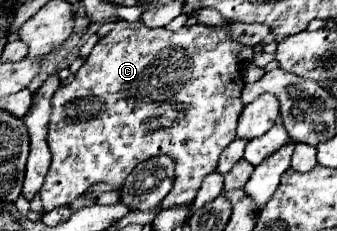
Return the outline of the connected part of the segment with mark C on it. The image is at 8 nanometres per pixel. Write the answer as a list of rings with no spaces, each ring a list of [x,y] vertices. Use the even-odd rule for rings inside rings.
[[[120,20],[112,32],[98,40],[76,78],[70,84],[60,86],[52,96],[52,118],[48,124],[52,164],[40,190],[44,212],[70,204],[96,182],[106,182],[116,188],[136,164],[160,154],[174,160],[176,172],[176,184],[162,200],[160,208],[190,204],[196,198],[204,176],[216,170],[220,152],[236,136],[236,122],[244,110],[240,98],[244,90],[240,62],[242,48],[244,44],[230,38],[228,26],[212,28],[194,24],[168,32],[166,28],[148,28],[142,22],[130,24]]]

